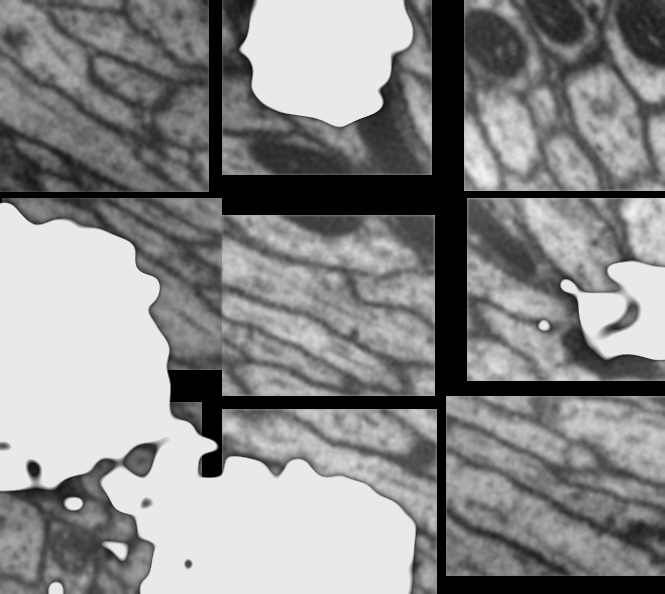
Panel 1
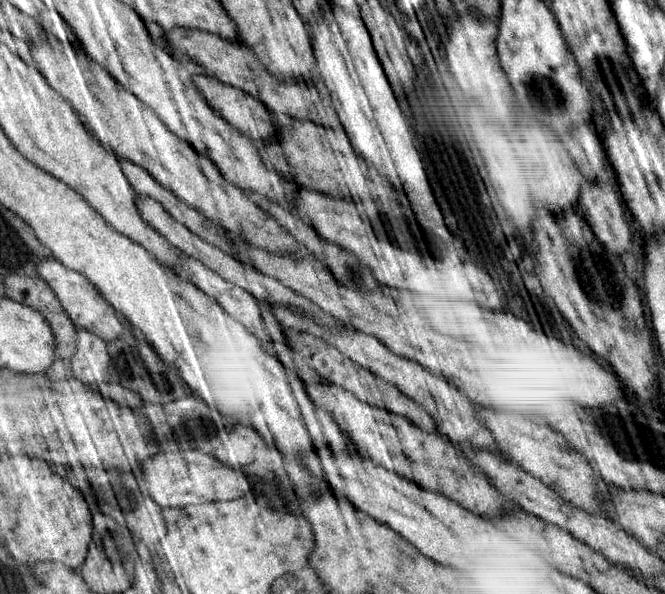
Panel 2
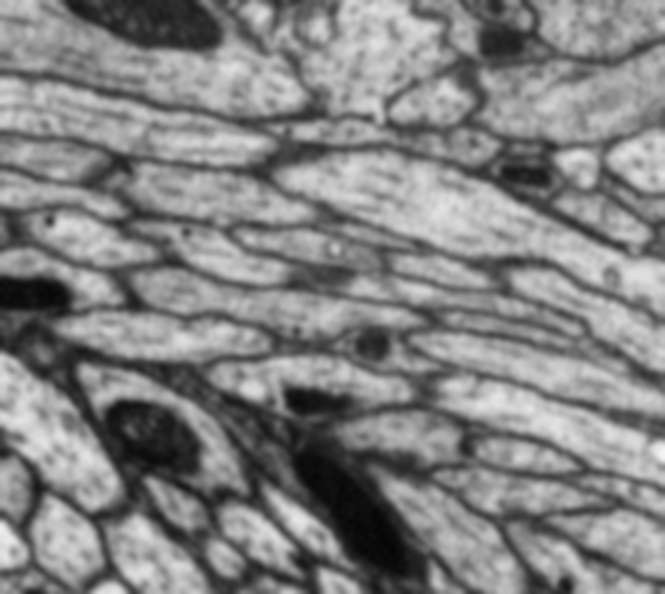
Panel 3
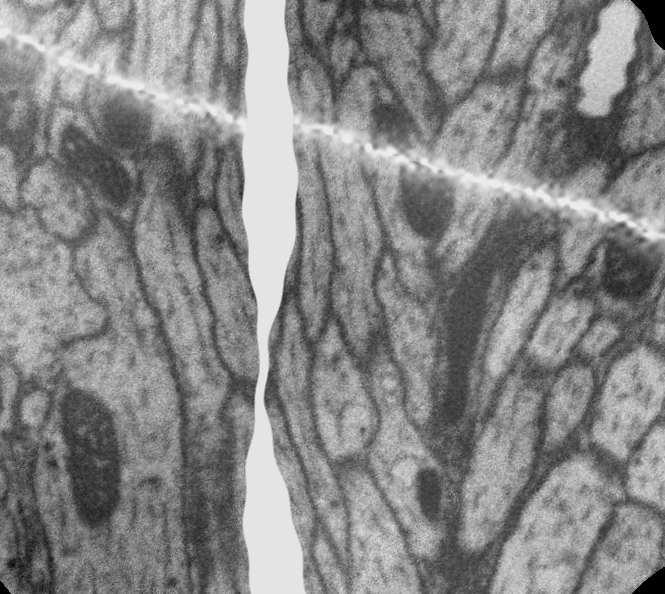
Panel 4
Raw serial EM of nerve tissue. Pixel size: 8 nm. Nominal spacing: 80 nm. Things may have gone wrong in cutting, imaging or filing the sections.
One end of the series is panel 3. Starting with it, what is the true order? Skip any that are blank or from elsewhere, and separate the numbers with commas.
3, 2, 1, 4

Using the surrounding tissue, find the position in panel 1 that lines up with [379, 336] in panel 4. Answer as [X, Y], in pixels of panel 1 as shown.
[403, 322]

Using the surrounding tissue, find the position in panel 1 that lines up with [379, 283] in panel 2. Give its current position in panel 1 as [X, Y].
[313, 264]

